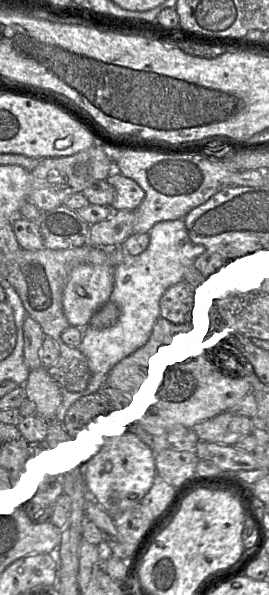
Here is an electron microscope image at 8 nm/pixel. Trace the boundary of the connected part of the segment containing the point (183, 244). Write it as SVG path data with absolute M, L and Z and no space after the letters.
M184 220L157 223L149 232L150 244L139 256L124 254L123 262L115 268L114 289L110 298L118 309L118 322L109 328L92 329L86 327L81 332L81 351L90 370L98 378L100 389L90 396L87 402L74 402L68 409L64 428L67 433L75 434L77 426L93 408L114 398L114 388L109 384L109 375L113 368L124 358L132 355L149 341L153 328L161 317L160 302L165 292L172 286L184 281L185 268L194 267L200 271L210 262L210 256L204 247L195 245Z

